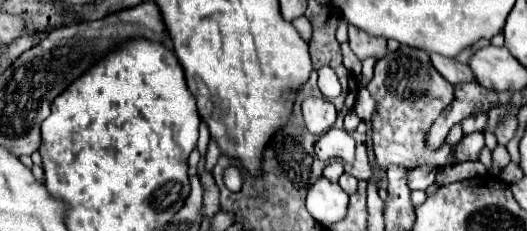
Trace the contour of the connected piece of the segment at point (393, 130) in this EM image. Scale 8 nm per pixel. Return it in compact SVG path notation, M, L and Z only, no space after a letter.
M400 47L398 51L388 53L376 63L374 79L366 89L376 101L376 111L372 113L372 141L382 171L388 171L390 165L406 169L420 165L446 167L454 161L452 155L456 145L442 143L436 151L430 151L426 145L430 125L454 99L454 87L434 69L428 53L412 47Z

